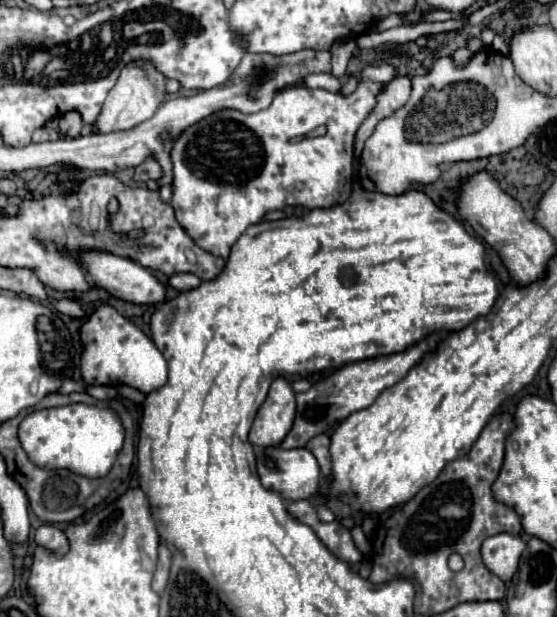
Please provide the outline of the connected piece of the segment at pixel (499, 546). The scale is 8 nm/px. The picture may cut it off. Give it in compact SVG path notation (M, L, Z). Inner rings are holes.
M510 533L492 535L482 543L484 565L502 581L510 581L518 569L518 561L524 547L526 543Z

